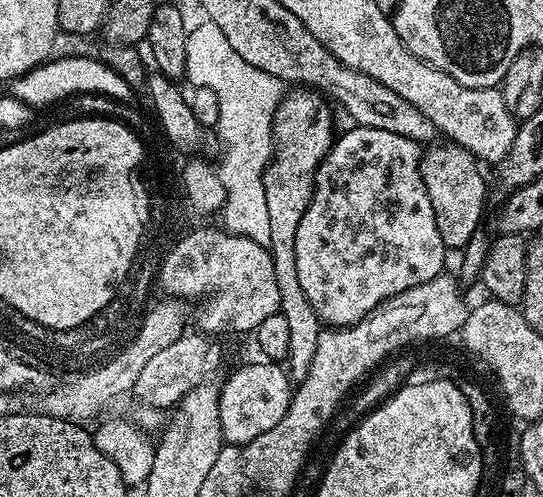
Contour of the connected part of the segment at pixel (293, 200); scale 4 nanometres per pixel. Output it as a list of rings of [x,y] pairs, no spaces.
[[[297,90],[282,99],[273,115],[273,159],[265,169],[265,193],[267,214],[271,217],[271,242],[268,250],[273,256],[275,280],[279,282],[281,310],[291,329],[291,346],[287,357],[287,371],[291,381],[300,382],[307,378],[315,358],[315,346],[319,346],[319,334],[323,330],[313,307],[307,302],[303,286],[299,286],[299,270],[295,266],[295,234],[303,214],[313,197],[313,181],[322,158],[333,147],[335,131],[329,116],[323,109],[309,108],[308,91]]]

